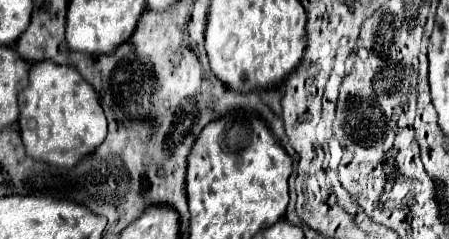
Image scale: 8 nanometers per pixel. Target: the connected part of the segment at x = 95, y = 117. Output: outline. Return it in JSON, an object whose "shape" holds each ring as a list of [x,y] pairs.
{"shape":[[[40,61],[38,65],[32,65],[28,71],[28,85],[17,97],[20,107],[18,127],[20,137],[26,149],[26,155],[44,161],[52,167],[70,168],[76,165],[84,155],[92,153],[106,137],[106,117],[100,107],[98,93],[88,85],[82,75],[68,65],[54,65],[52,61]]]}

